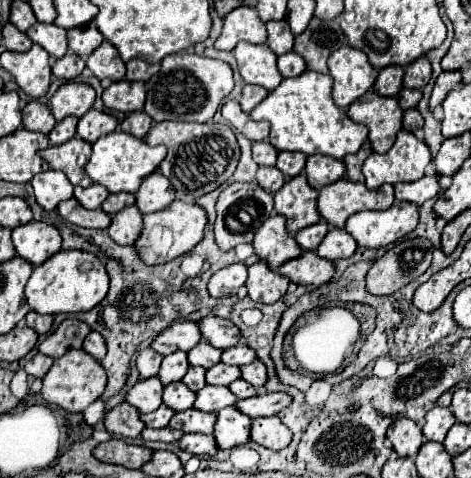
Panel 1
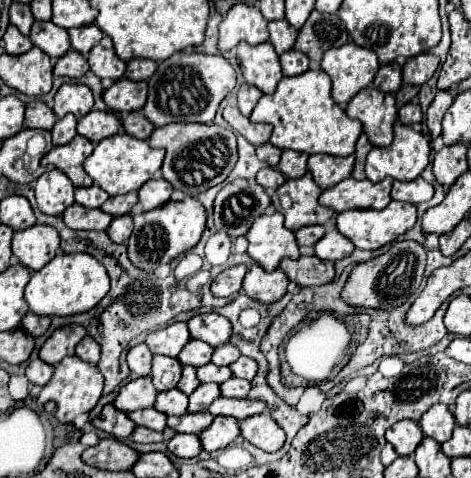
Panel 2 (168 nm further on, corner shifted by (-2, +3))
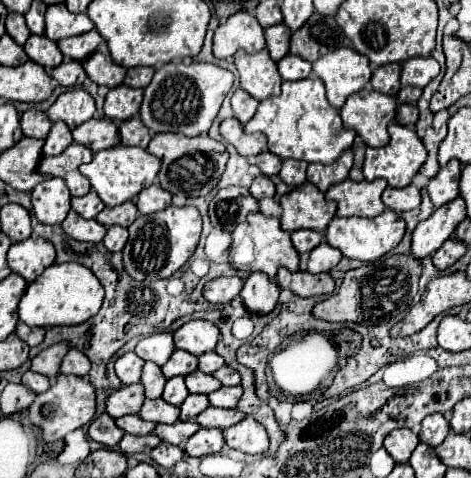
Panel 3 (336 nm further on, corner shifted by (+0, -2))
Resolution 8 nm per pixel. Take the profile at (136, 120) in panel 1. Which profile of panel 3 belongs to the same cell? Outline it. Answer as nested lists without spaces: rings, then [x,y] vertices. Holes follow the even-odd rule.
[[[139,117],[123,121],[123,125],[119,127],[119,135],[121,135],[121,145],[137,145],[141,149],[147,149],[149,141],[151,141],[151,133],[141,123]]]

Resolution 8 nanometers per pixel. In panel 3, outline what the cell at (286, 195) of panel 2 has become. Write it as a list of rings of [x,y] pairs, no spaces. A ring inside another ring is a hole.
[[[305,183],[283,195],[281,207],[281,227],[289,233],[297,229],[325,231],[327,223],[335,217],[337,211],[337,203],[327,201],[313,183]]]

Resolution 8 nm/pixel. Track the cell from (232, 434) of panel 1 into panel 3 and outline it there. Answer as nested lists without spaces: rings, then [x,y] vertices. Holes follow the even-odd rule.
[[[199,429],[193,437],[189,437],[183,445],[183,451],[189,457],[203,457],[211,453],[219,453],[225,445],[223,433],[219,429]]]

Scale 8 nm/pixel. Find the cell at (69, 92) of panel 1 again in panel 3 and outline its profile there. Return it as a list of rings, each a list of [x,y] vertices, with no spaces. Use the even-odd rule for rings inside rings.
[[[73,89],[57,97],[57,101],[49,107],[47,117],[51,121],[65,121],[69,129],[89,121],[95,115],[95,101],[83,89]]]

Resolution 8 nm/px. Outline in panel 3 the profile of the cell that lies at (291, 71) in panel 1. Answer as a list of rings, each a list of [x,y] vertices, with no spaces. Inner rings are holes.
[[[285,55],[279,61],[279,73],[285,81],[299,81],[307,79],[311,75],[311,63],[297,57],[297,55]]]

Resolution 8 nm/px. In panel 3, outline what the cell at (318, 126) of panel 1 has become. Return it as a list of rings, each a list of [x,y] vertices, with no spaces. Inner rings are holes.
[[[315,75],[301,81],[283,81],[281,95],[259,103],[257,113],[245,125],[245,133],[263,133],[273,155],[281,159],[301,159],[307,163],[333,163],[355,139],[355,131],[343,127],[339,111],[329,105],[325,85]]]

